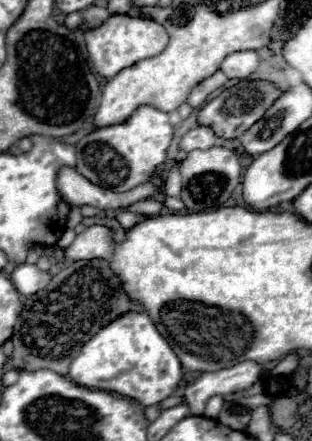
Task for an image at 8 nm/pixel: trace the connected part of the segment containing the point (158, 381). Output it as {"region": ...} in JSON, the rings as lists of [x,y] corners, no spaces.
{"region":[[[128,311],[128,313],[120,315],[118,319],[114,319],[112,323],[108,323],[106,327],[102,327],[82,347],[80,355],[70,365],[68,377],[82,387],[112,391],[112,393],[118,393],[118,395],[124,395],[124,397],[138,401],[142,407],[148,407],[148,405],[162,403],[164,399],[168,399],[174,393],[174,389],[178,387],[178,383],[182,379],[182,365],[180,365],[176,353],[168,347],[166,339],[156,331],[156,327],[148,319],[148,315],[144,311]]]}

